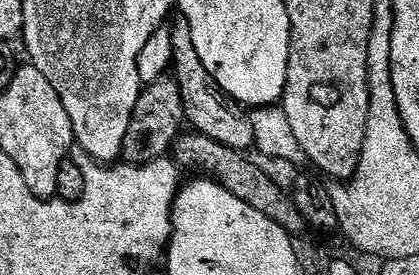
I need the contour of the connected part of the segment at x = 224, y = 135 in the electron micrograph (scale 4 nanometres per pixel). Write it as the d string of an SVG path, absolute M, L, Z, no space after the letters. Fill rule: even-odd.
M180 17L174 18L171 30L173 32L171 71L179 85L179 93L183 97L185 123L194 132L219 141L220 144L227 145L230 149L248 152L254 146L253 121L250 112L242 104L234 103L213 80L211 73L207 73L207 68L204 67L199 53L195 50L195 43L191 41L191 29L187 21Z

